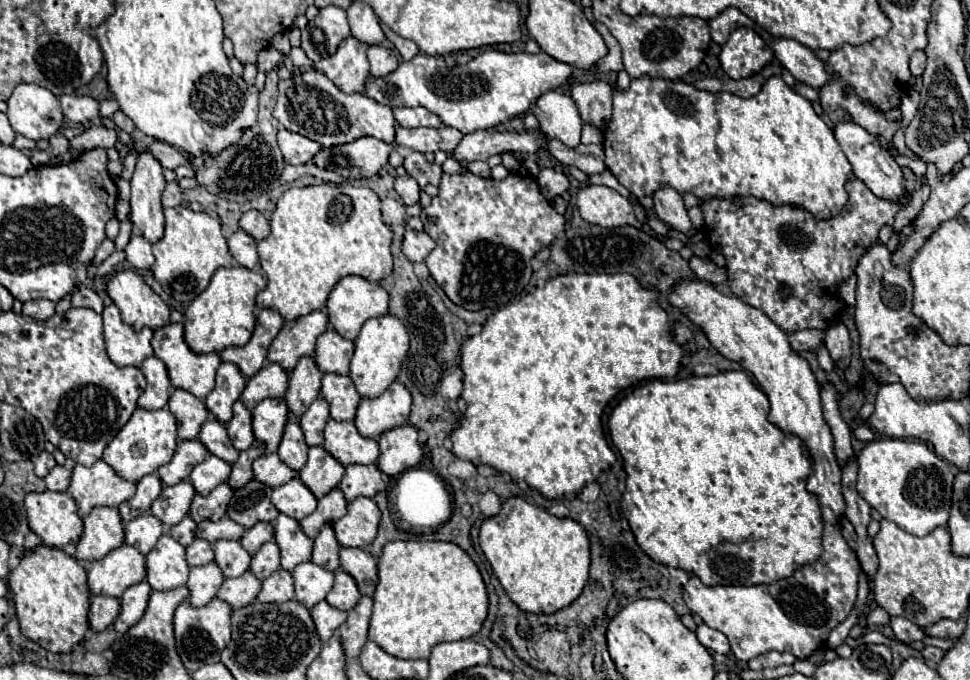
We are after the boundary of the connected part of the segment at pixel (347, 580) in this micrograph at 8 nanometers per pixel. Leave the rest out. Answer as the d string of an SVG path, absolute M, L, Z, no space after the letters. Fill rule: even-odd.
M341 569L335 571L335 585L327 595L327 603L335 609L341 611L349 611L357 605L357 601L361 599L361 593L353 581L353 577L349 577L347 573L341 573Z

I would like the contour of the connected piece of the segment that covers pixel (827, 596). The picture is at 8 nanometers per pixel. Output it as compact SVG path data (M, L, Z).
M825 523L823 529L823 553L815 563L799 567L793 575L779 579L769 585L751 585L751 587L735 587L735 585L703 585L699 577L689 573L689 581L683 585L683 599L691 613L699 615L705 625L727 635L731 651L737 659L749 661L769 651L787 651L797 659L807 659L813 651L825 647L829 633L849 615L853 603L857 599L857 575L859 575L857 555L849 549L847 541L841 535L839 525Z

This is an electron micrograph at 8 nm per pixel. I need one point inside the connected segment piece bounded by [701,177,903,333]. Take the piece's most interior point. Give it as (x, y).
(792, 271)

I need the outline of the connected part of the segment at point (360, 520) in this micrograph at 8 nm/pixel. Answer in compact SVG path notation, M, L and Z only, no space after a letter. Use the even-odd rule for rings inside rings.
M357 497L355 501L349 503L347 515L333 523L337 543L341 547L367 549L377 535L379 519L381 513L375 501L367 497Z

